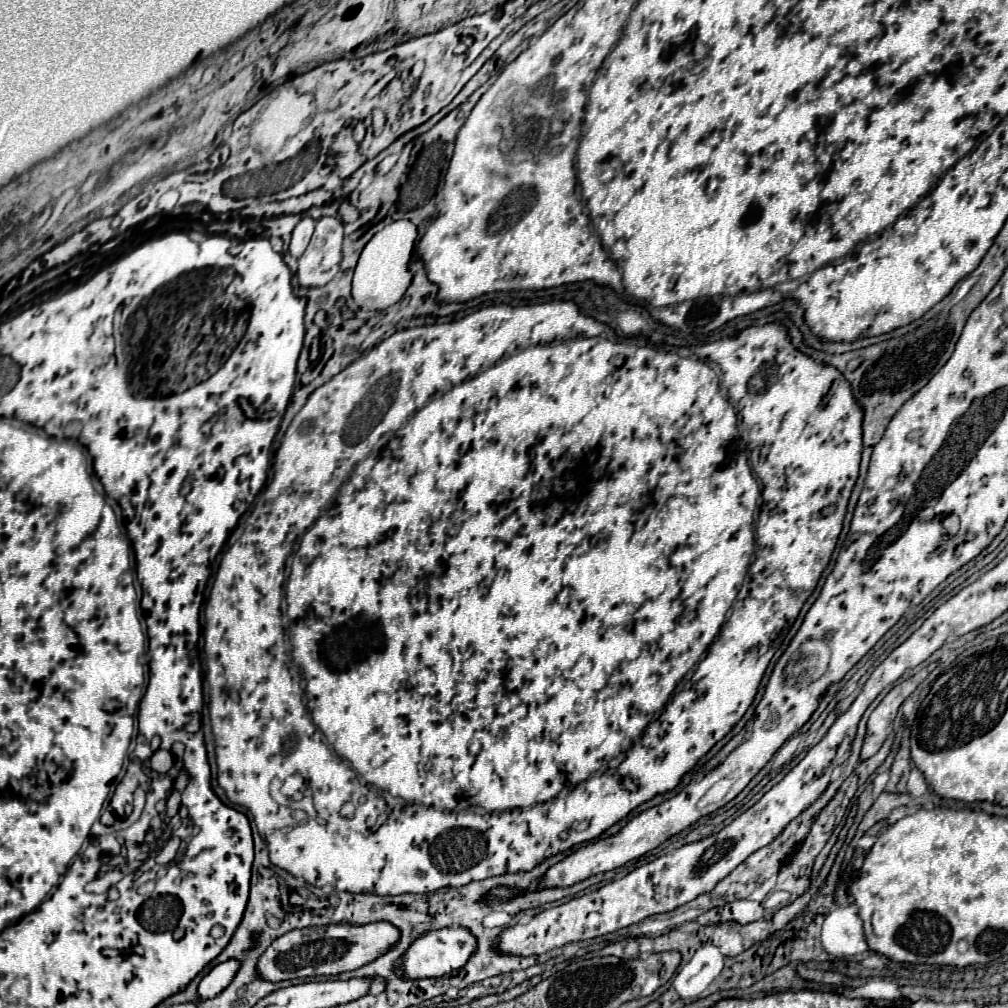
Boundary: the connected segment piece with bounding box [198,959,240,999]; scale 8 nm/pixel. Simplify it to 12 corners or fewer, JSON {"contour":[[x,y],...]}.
{"contour":[[238,959],[216,965],[198,987],[212,999],[228,987],[240,969]]}

